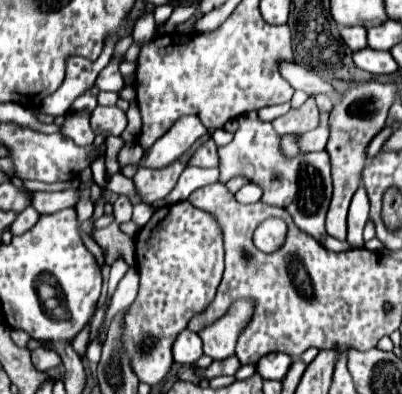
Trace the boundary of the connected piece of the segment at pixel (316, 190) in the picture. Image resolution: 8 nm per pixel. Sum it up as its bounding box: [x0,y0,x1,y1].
[218,112,350,252]

